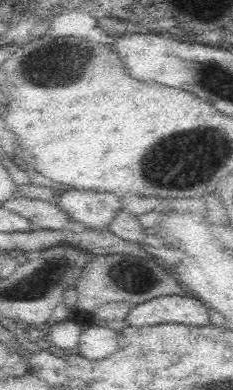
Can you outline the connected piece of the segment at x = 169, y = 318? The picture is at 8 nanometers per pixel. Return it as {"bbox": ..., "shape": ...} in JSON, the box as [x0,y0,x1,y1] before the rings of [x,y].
{"bbox":[124,296,209,328],"shape":[[[160,296],[133,305],[124,321],[135,328],[157,324],[209,324],[209,308],[192,296]]]}

